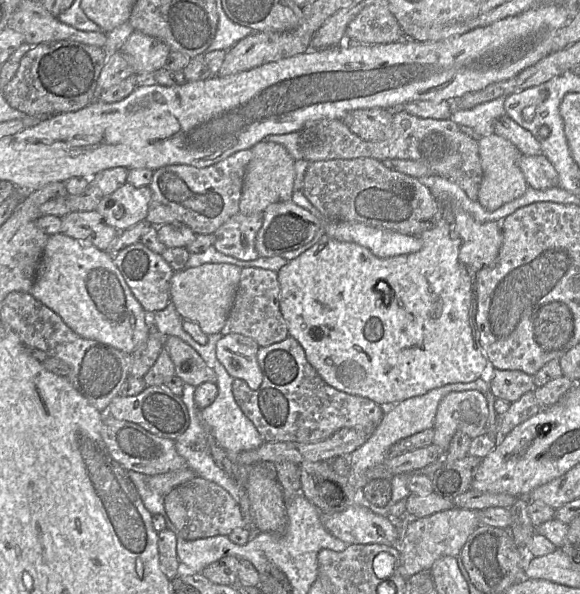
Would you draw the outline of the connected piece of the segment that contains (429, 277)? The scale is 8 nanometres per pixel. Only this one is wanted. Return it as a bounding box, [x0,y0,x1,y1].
[278,201,502,407]

